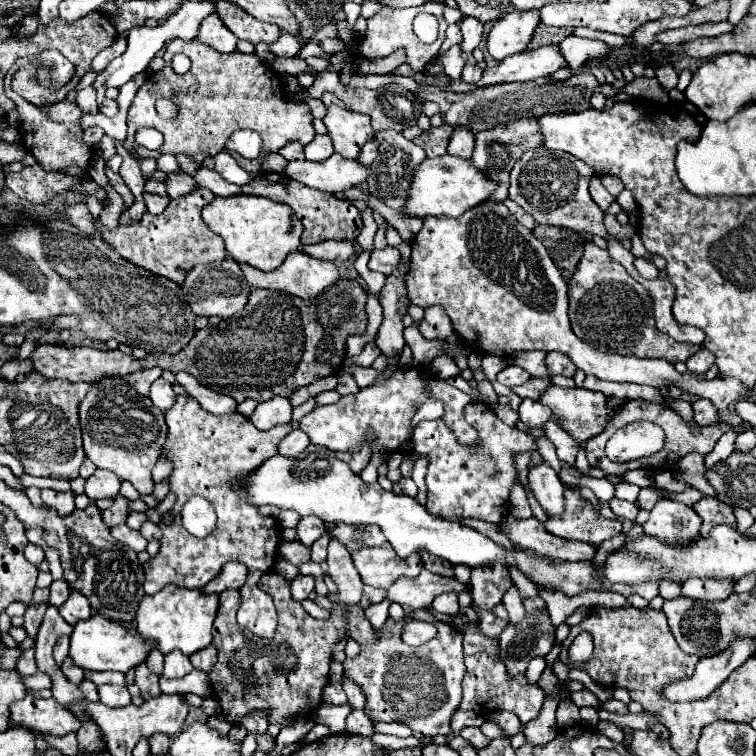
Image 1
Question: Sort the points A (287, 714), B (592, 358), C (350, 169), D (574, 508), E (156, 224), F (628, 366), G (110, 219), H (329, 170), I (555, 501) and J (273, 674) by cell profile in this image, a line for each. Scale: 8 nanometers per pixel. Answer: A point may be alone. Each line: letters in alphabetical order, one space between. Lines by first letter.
A J
B F
C H
D
E
G
I

